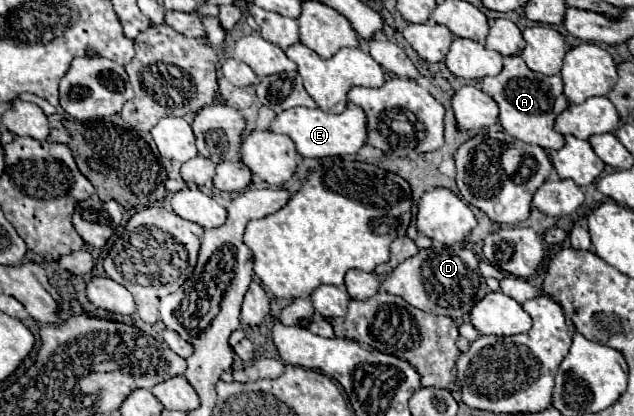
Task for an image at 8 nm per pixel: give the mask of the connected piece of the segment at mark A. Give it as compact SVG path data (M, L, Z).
M508 56L504 58L502 72L492 78L482 78L480 88L498 104L500 108L498 120L512 138L540 146L546 152L560 150L564 146L564 136L554 132L552 128L554 118L568 108L568 100L562 92L560 76L534 74L532 70L528 70L528 66L520 56Z

